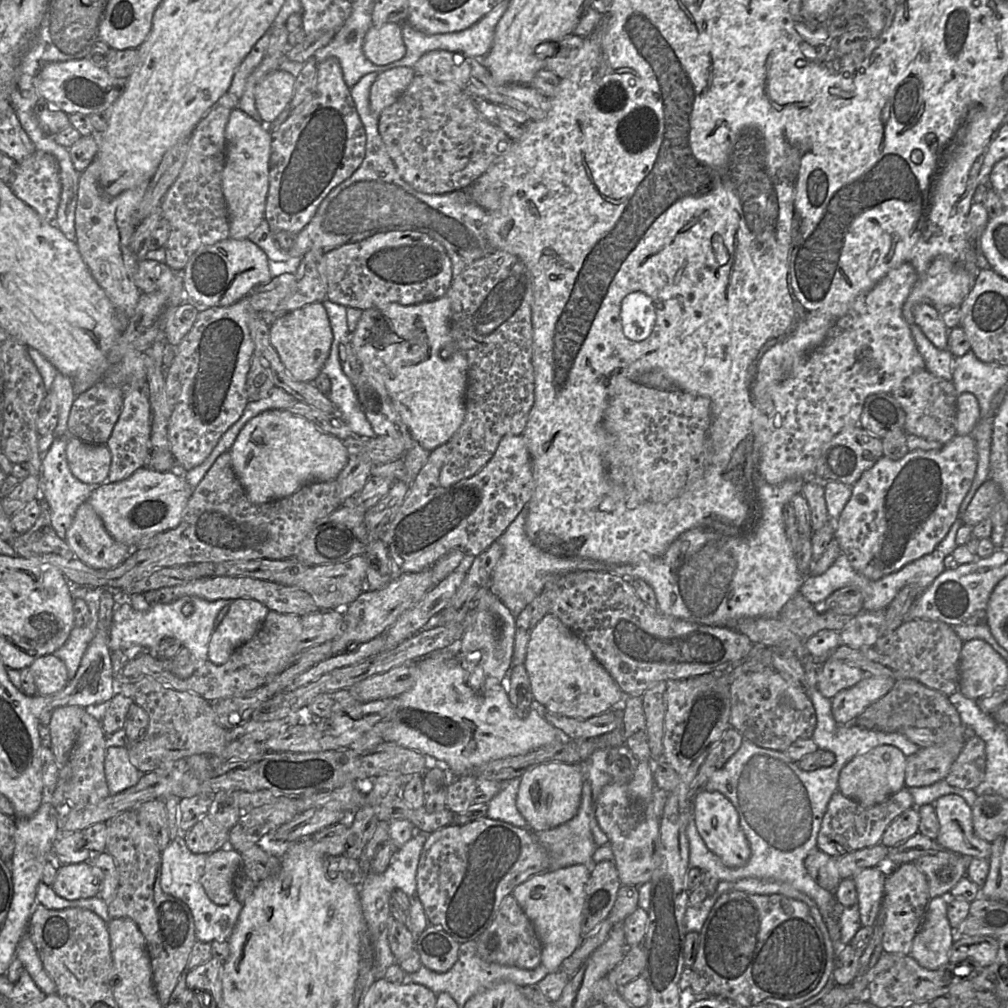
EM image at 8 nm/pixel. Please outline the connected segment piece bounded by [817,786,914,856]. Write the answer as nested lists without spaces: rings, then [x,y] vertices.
[[[904,786],[885,801],[871,807],[864,807],[859,802],[836,791],[824,814],[817,836],[817,847],[830,856],[839,856],[879,844],[891,822],[904,811],[914,806],[913,798]]]

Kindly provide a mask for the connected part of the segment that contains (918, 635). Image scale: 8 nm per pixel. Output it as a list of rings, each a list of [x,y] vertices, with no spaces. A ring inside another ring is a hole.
[[[935,620],[904,621],[896,630],[882,635],[874,644],[881,655],[890,657],[898,667],[901,679],[914,679],[947,696],[959,689],[959,659],[964,642],[953,626]]]

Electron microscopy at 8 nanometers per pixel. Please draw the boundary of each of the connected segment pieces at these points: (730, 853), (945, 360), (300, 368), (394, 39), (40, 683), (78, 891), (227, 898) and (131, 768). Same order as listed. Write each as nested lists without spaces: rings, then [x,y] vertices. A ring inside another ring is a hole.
[[[701,790],[693,802],[697,829],[708,848],[730,868],[746,865],[751,856],[749,842],[739,823],[739,815],[732,802],[718,791]]]
[[[910,324],[909,326],[917,349],[924,359],[925,370],[945,380],[952,380],[951,364],[955,357],[948,350],[940,350],[935,347],[919,326],[916,324]]]
[[[314,302],[279,316],[270,325],[270,341],[289,375],[299,382],[312,383],[322,371],[333,343],[326,309],[321,302]]]
[[[401,23],[372,25],[364,37],[363,52],[376,65],[386,65],[401,59],[406,52]]]
[[[54,654],[41,656],[29,666],[38,695],[50,696],[60,692],[69,678],[64,662]]]
[[[89,862],[60,864],[51,887],[64,899],[86,899],[98,895],[102,880],[102,871]]]
[[[229,847],[207,855],[200,882],[213,903],[226,905],[235,898],[233,879],[240,864],[240,852]]]
[[[123,734],[119,738],[111,738],[106,749],[104,771],[110,794],[134,786],[141,777],[141,771],[130,761]]]

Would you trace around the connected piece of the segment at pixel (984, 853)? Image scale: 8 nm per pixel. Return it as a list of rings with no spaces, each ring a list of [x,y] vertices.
[[[957,794],[941,796],[934,808],[940,824],[938,844],[964,857],[989,859],[991,843],[975,834],[972,810],[963,797]]]

